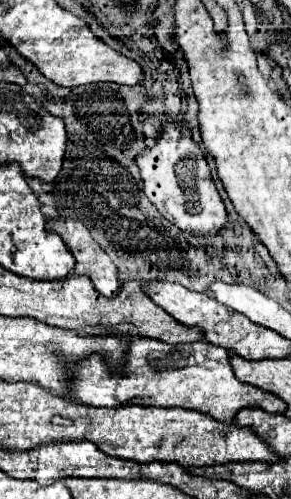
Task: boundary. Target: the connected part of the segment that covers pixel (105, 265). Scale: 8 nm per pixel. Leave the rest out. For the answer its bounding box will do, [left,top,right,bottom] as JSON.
[49,219,119,297]

